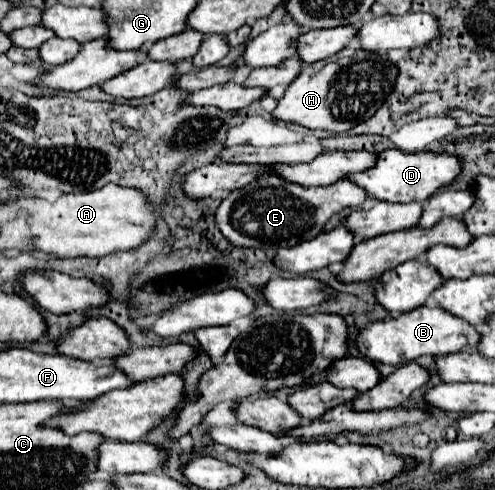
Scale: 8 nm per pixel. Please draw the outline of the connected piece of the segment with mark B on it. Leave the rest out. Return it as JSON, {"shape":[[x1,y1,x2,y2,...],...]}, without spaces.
{"shape":[[419,306,419,308,403,312,399,316,391,316,387,320,377,320,377,322,367,324,365,328,359,330,355,344,357,344,357,350,365,358,369,358,373,362,399,366,399,364,411,362,423,354,439,356,439,354,447,354,447,350,457,352,463,344,475,346,477,330,473,326,469,326,467,322,443,312,437,306]]}

